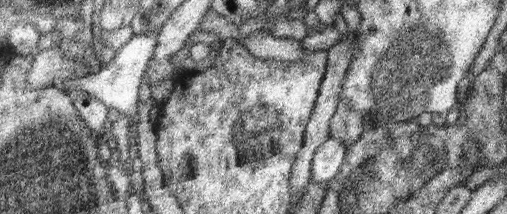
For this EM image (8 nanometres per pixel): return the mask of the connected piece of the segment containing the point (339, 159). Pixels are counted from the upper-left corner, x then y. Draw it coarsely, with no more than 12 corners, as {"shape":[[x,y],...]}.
{"shape":[[331,138],[317,149],[315,183],[327,188],[345,164],[348,147]]}

